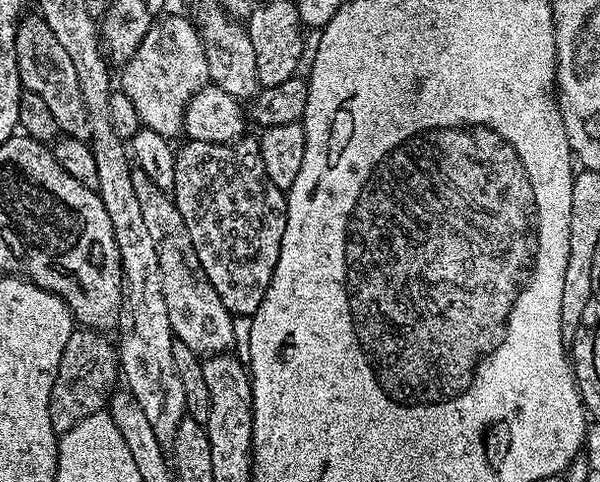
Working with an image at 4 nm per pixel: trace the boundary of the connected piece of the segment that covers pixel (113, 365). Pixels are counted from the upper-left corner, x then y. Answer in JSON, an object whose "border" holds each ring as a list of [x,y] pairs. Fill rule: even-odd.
{"border":[[[76,330],[65,342],[65,354],[57,366],[57,378],[53,378],[53,390],[49,394],[49,422],[57,434],[68,432],[76,420],[108,407],[112,392],[121,380],[119,353],[116,345],[106,340],[106,335],[95,330]]]}

